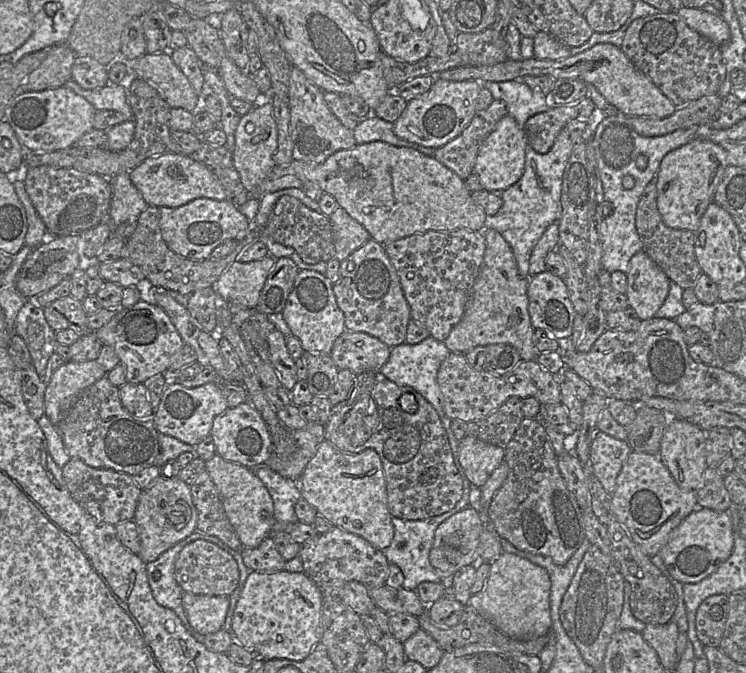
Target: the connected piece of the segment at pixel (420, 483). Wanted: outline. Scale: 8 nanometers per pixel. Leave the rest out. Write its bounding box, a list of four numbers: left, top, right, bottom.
[325,371,462,520]

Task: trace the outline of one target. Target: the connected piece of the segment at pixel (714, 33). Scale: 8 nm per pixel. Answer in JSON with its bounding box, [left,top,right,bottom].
[677,7,730,47]

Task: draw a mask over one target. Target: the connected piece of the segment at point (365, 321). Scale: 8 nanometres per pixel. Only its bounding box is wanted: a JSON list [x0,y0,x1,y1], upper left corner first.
[332,239,410,347]

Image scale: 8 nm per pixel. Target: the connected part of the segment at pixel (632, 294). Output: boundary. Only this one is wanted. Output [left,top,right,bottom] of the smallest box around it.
[627,252,670,320]

